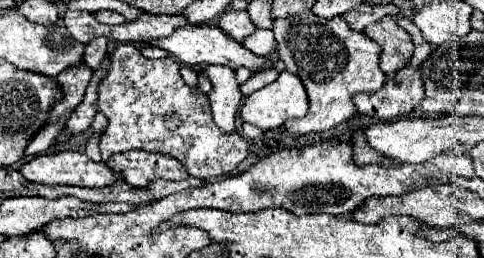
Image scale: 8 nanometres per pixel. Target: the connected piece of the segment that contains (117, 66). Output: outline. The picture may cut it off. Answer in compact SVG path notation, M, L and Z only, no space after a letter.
M121 44L113 50L107 76L99 84L99 110L105 112L105 116L109 118L109 126L101 134L101 157L104 162L107 162L113 154L133 148L147 152L163 152L181 160L191 176L205 180L231 172L247 156L247 142L237 132L225 134L215 126L211 118L209 98L205 94L193 92L181 80L181 74L177 72L177 62L173 58L161 60L145 58L141 50L133 44Z

